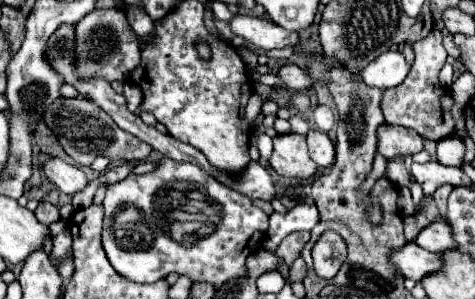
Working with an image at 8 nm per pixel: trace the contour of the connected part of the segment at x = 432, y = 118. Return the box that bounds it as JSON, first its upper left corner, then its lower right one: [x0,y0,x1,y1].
[382,30,454,142]

